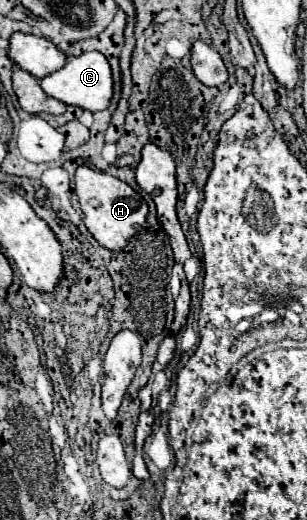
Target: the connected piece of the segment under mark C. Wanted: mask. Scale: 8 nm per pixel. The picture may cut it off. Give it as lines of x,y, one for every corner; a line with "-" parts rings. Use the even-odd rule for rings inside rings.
84,52
80,56
68,56
66,66
48,74
46,78
42,78
40,86
48,96
52,96
68,106
78,106
82,110
100,112
100,110
108,108
110,98
112,98
112,70
110,70
110,64
104,54

